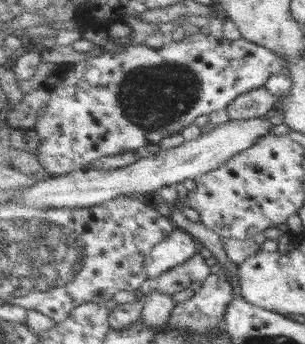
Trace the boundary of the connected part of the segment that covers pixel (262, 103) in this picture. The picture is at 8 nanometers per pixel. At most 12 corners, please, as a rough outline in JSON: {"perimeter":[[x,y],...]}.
{"perimeter":[[265,87],[240,94],[229,120],[267,117],[279,98]]}

